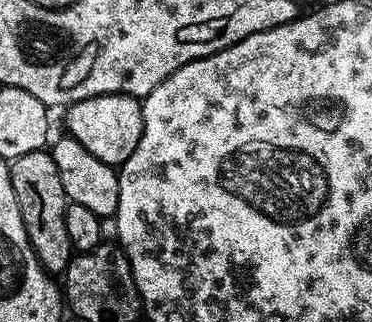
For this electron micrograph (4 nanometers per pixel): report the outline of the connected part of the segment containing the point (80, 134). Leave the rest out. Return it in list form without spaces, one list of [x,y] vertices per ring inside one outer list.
[[[101,94],[92,96],[88,100],[74,102],[65,111],[66,126],[69,137],[74,138],[96,160],[104,160],[115,168],[121,167],[123,162],[136,152],[136,144],[140,144],[142,135],[142,103],[131,94]]]

